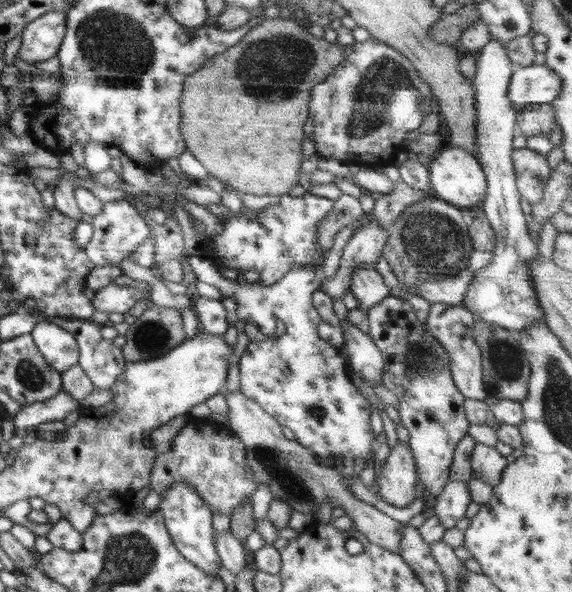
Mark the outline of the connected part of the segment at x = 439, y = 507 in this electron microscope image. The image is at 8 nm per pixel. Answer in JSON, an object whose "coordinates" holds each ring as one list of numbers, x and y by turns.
{"coordinates":[[448,481,443,487,442,493,434,499,434,513,439,523,446,530,456,527,472,503,468,481]]}

